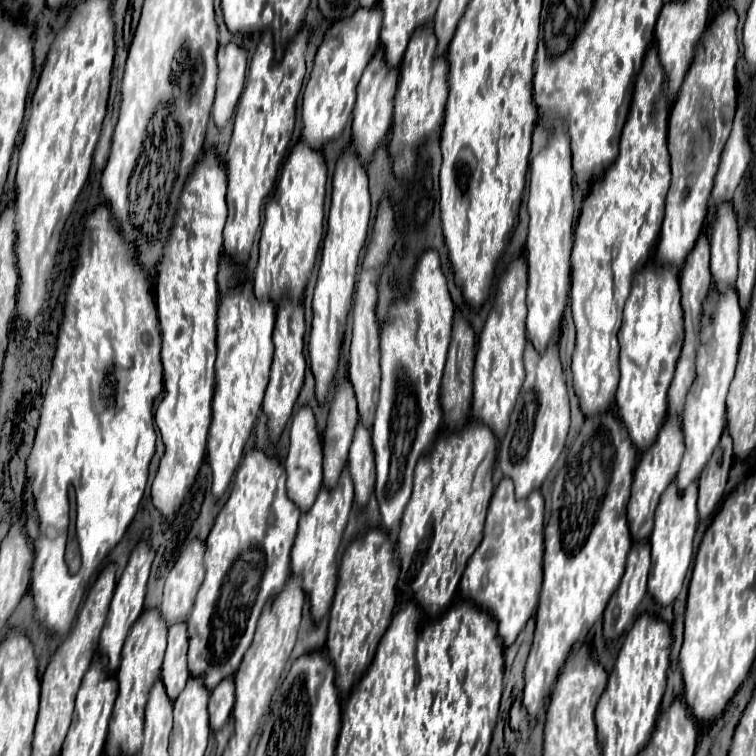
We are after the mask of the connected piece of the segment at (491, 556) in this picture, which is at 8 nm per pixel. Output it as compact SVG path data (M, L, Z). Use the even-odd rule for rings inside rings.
M499 485L491 499L483 541L471 555L461 579L461 587L469 599L487 609L497 625L499 637L511 645L527 619L537 609L539 585L543 577L543 497L533 491L527 499L517 501L511 485Z

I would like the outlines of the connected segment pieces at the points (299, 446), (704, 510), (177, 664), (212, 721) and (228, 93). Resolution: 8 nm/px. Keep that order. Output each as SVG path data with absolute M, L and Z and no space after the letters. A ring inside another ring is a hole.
M303 405L291 421L291 431L289 431L289 453L285 459L285 469L287 469L287 495L291 497L291 501L295 501L295 505L301 511L307 511L321 485L323 485L323 473L321 473L321 459L323 459L323 447L321 447L321 439L317 433L317 425L315 425L315 417L309 405Z
M723 431L719 445L715 447L711 459L707 461L701 477L699 477L699 517L707 519L719 505L725 493L727 473L733 463L733 441L727 431Z
M187 623L171 625L169 627L169 637L167 637L163 673L161 673L161 679L167 687L167 695L171 699L175 699L183 691L183 685L187 683L187 677L189 677L187 645L189 645Z
M225 677L213 691L209 697L209 725L213 731L219 731L225 721L231 715L235 703L235 685L233 685L233 677Z
M227 43L217 51L217 65L219 65L219 81L217 81L217 95L211 109L211 115L219 129L231 119L239 95L245 83L247 71L247 51L241 45Z

